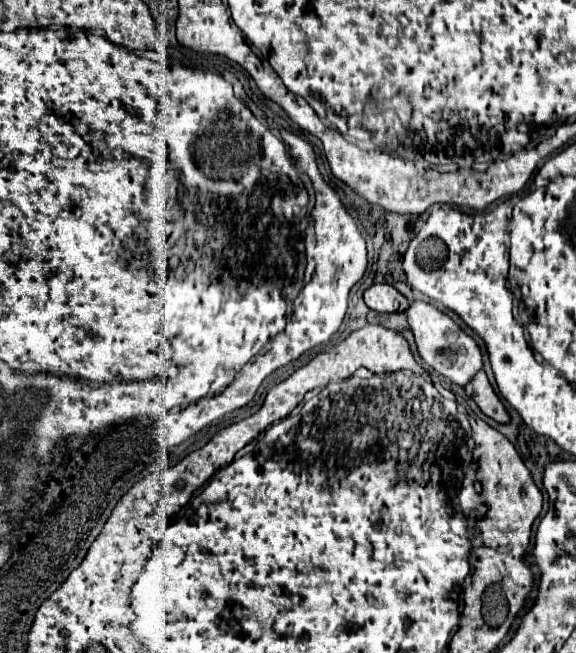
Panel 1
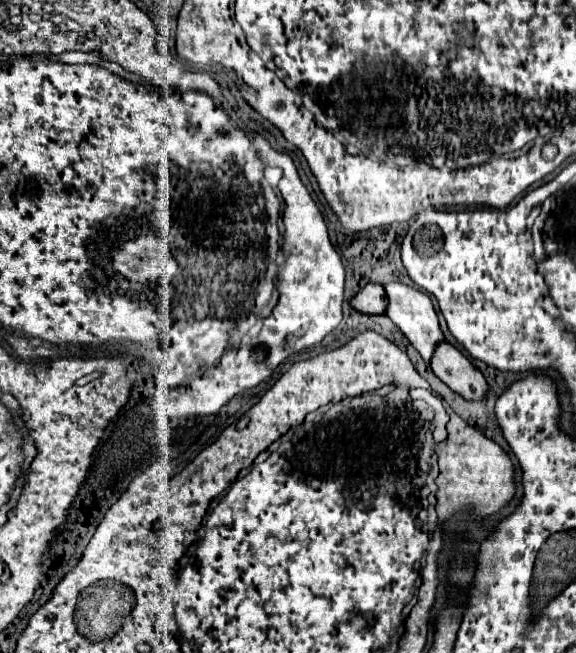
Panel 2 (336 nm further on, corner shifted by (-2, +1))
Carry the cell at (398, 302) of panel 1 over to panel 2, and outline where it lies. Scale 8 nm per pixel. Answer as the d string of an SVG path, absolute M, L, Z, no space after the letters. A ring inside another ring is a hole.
M367 284L353 300L353 308L363 314L385 314L387 296L381 284Z

